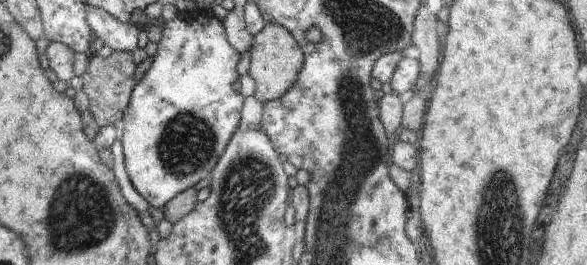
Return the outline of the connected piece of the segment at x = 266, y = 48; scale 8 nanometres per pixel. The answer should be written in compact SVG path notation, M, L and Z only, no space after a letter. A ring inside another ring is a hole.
M266 23L266 26L254 36L253 47L249 51L249 75L255 80L253 96L256 100L264 104L284 96L292 88L302 70L303 50L299 42L283 26Z

